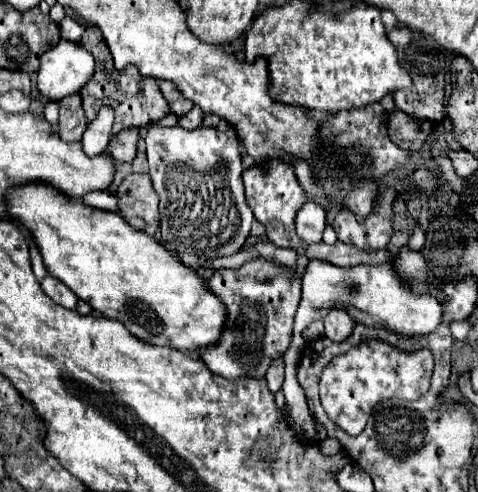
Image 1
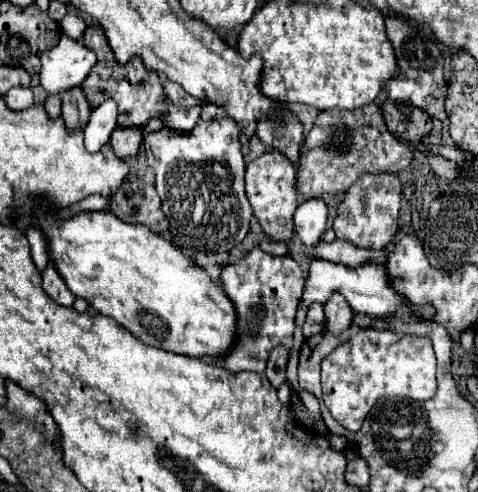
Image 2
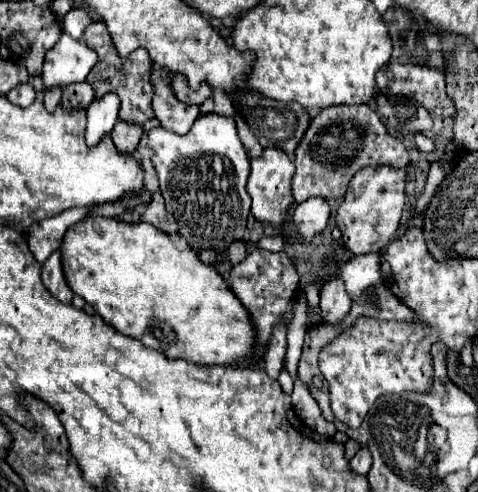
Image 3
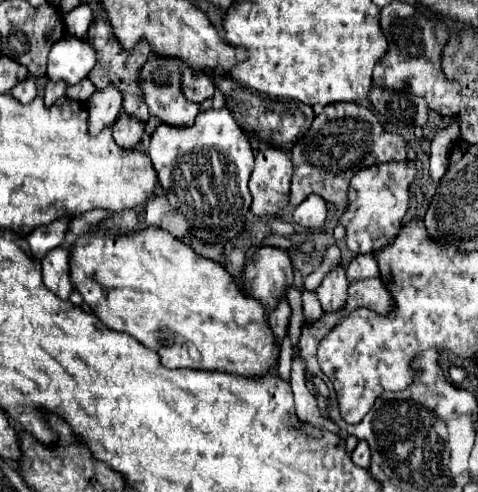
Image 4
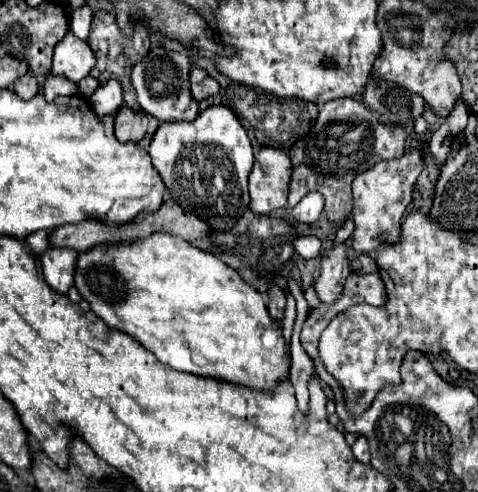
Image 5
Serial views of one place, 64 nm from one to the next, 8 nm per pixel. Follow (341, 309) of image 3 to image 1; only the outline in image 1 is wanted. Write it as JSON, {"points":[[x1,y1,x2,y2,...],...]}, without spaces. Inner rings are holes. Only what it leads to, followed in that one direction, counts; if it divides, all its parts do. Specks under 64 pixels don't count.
{"points":[[332,310,326,316,324,326,326,326,326,336,330,340,344,342,352,334,352,330,354,330,354,320,344,310]]}

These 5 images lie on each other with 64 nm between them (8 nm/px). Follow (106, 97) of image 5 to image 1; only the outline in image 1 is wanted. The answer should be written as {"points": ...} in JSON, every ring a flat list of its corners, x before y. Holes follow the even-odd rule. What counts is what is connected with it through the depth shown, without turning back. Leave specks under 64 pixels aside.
{"points":[[102,108,100,116,96,116,92,124,88,124,82,136,82,148,86,156,100,156,106,152,106,146,110,142,112,122,114,122,112,108]]}

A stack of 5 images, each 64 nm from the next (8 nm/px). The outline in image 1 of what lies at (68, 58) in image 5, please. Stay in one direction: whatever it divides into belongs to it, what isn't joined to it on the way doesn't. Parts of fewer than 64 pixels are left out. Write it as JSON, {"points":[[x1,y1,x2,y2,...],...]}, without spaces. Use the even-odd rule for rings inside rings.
{"points":[[60,40,58,46,40,56,36,86,50,102,80,92,94,74,94,58,76,42]]}

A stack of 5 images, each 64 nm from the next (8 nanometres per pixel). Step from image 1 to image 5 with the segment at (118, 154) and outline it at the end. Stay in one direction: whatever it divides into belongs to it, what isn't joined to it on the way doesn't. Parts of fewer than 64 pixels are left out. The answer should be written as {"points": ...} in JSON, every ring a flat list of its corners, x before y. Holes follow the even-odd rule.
{"points":[[120,108,114,118,114,134,120,142,140,142,146,134,148,118,144,112,128,112,128,108]]}

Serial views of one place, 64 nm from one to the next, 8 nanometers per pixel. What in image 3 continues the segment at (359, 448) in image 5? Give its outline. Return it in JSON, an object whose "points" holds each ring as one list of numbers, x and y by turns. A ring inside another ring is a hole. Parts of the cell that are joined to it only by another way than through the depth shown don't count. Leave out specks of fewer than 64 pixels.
{"points":[[360,448,356,452,356,456,352,458,352,472,360,474,360,476,368,476,368,472,372,465,372,457,369,450]]}

